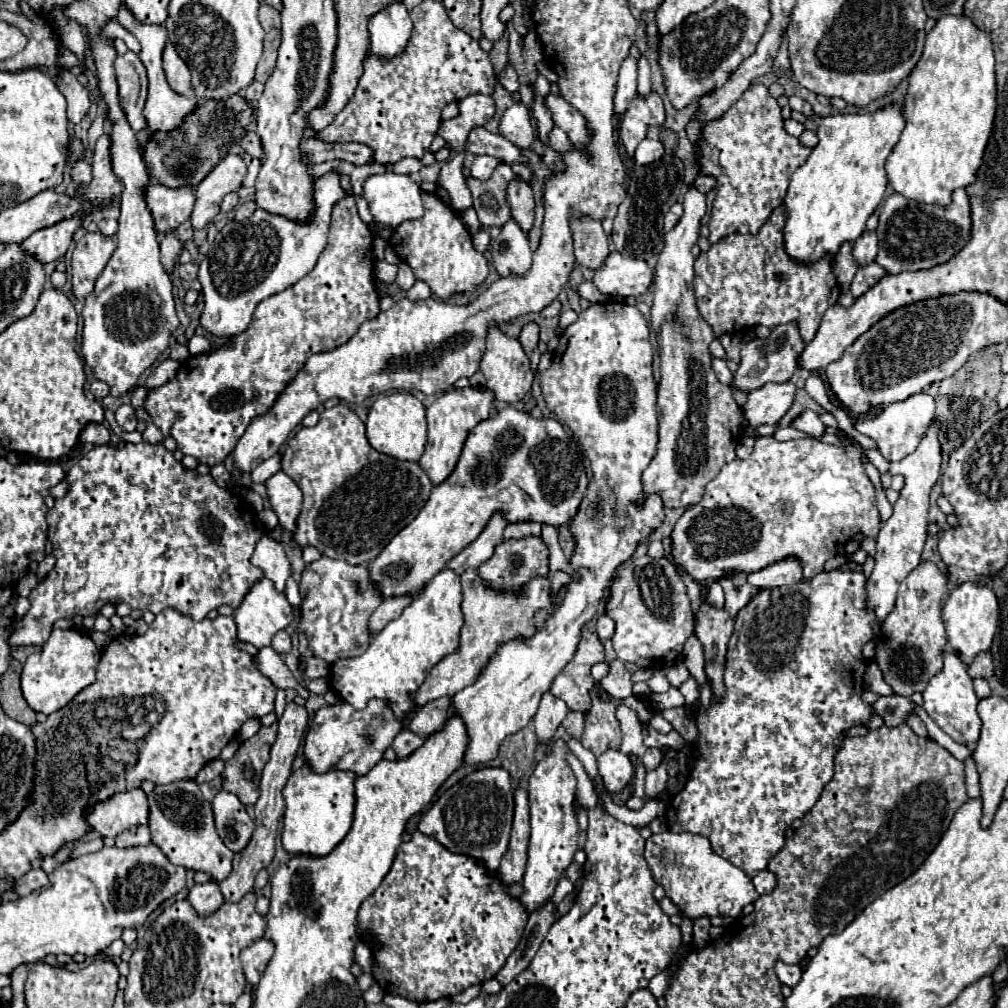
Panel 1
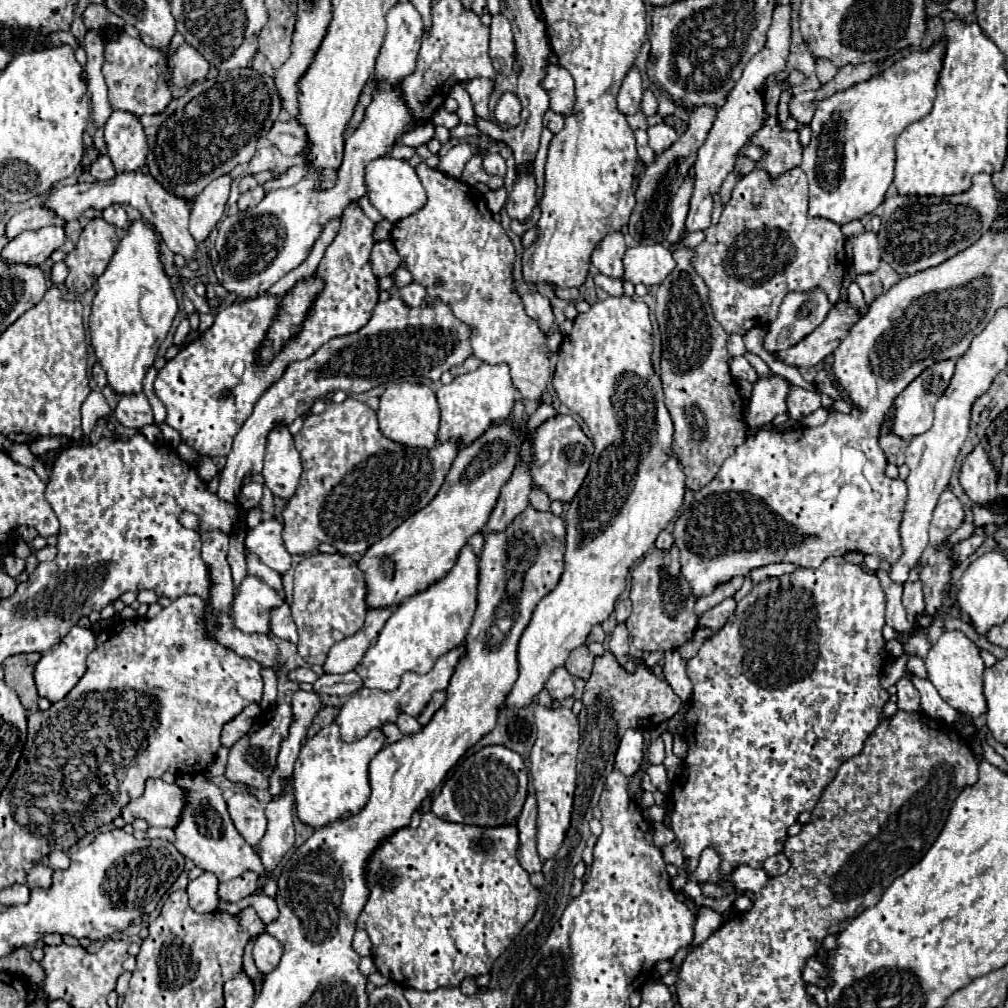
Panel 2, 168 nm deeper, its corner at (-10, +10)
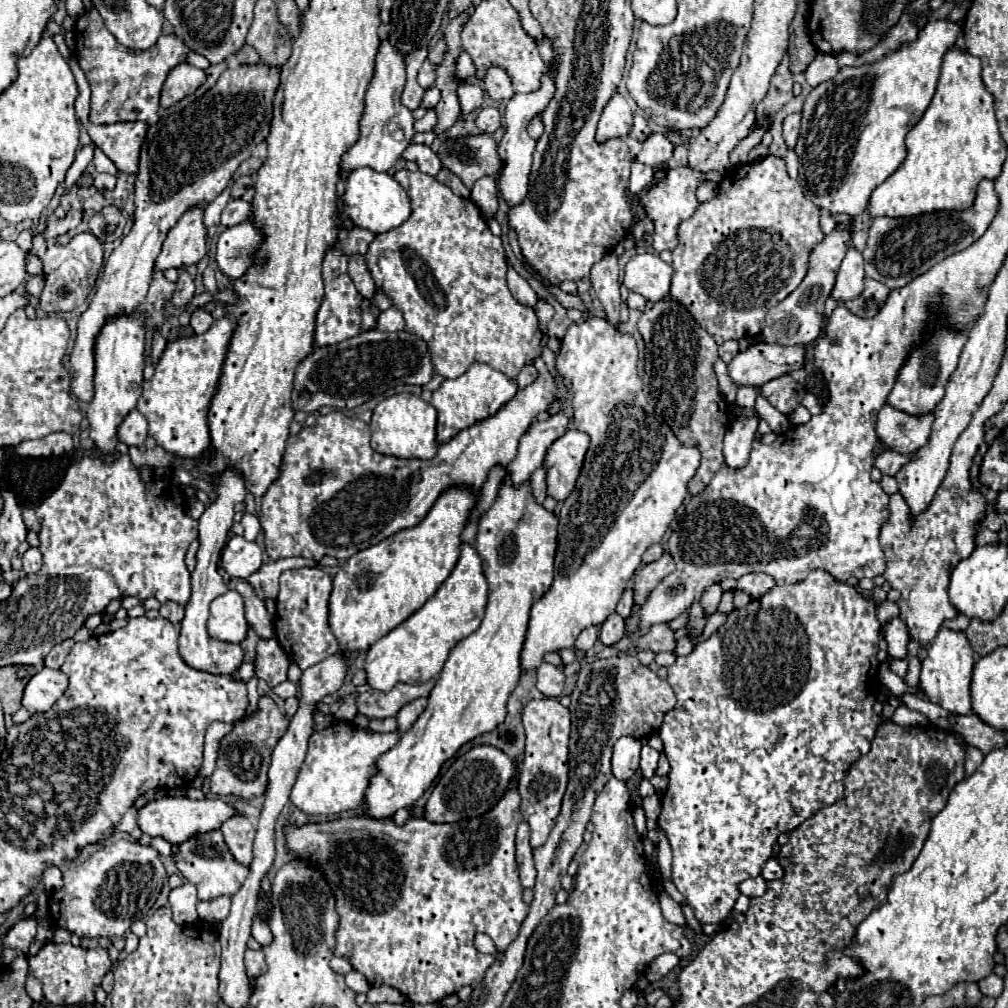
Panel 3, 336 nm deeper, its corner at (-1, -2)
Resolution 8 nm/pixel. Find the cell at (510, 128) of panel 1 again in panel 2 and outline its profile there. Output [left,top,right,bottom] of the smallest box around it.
[493,92,521,126]

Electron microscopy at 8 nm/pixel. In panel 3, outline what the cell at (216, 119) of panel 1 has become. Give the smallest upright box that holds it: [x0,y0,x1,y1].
[70,64,280,402]

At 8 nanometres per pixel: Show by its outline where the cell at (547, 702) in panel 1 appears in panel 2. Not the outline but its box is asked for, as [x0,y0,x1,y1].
[545,666,573,700]

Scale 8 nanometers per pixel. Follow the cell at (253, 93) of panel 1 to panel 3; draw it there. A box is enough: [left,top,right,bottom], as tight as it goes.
[236,44,260,64]

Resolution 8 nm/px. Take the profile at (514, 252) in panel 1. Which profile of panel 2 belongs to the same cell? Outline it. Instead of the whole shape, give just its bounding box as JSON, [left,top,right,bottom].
[505,164,537,220]

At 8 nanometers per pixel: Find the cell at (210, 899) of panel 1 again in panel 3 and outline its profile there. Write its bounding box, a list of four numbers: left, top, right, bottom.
[168,882,200,926]

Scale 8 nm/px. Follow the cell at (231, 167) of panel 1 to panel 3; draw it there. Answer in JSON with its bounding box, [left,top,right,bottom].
[156,206,206,268]

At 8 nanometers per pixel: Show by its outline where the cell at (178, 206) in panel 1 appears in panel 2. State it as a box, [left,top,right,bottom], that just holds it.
[45,172,197,264]

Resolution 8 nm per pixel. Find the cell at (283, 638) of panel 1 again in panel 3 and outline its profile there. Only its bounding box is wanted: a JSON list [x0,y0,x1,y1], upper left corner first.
[228,578,274,640]

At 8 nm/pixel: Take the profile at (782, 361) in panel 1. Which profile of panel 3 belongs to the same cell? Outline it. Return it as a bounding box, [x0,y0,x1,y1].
[762,226,850,346]

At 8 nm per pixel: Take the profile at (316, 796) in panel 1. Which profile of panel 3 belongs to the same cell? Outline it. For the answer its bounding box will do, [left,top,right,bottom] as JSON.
[290,722,398,816]

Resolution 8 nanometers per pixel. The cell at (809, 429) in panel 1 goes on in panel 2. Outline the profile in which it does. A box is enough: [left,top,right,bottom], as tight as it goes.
[787,384,821,418]

